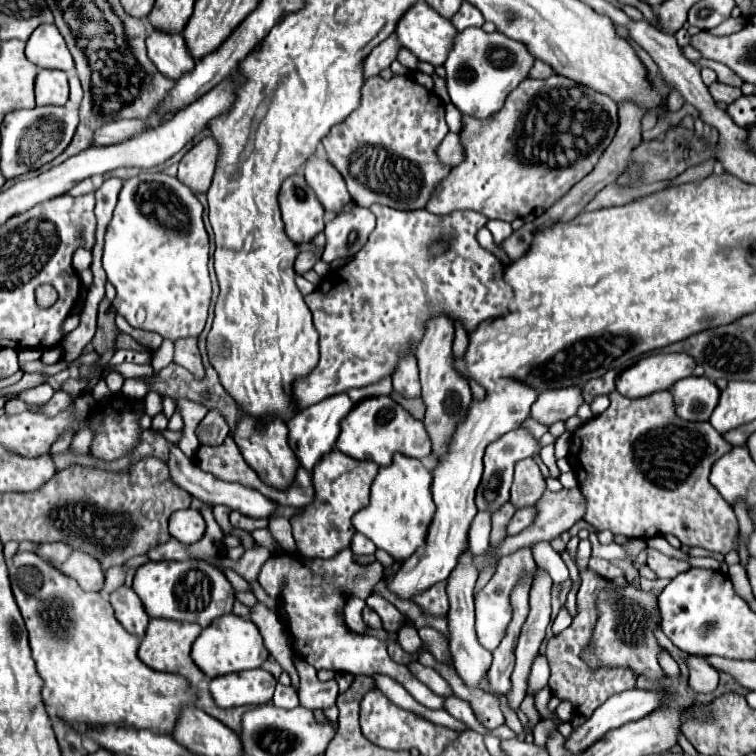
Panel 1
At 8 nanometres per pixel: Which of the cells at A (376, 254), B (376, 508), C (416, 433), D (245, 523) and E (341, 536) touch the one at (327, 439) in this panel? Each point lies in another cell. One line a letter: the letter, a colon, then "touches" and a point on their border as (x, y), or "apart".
A: touches (322, 399)
B: apart
C: touches (339, 425)
D: apart
E: touches (322, 456)

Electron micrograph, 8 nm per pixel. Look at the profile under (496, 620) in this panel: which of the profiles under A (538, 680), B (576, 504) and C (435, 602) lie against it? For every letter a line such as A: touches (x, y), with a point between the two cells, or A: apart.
A: apart
B: touches (512, 553)
C: apart

